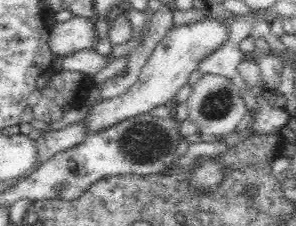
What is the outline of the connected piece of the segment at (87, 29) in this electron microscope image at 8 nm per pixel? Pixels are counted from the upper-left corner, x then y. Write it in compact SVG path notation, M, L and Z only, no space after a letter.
M73 16L67 22L57 23L49 29L52 53L56 56L67 56L80 50L95 50L101 40L95 24L81 16Z

